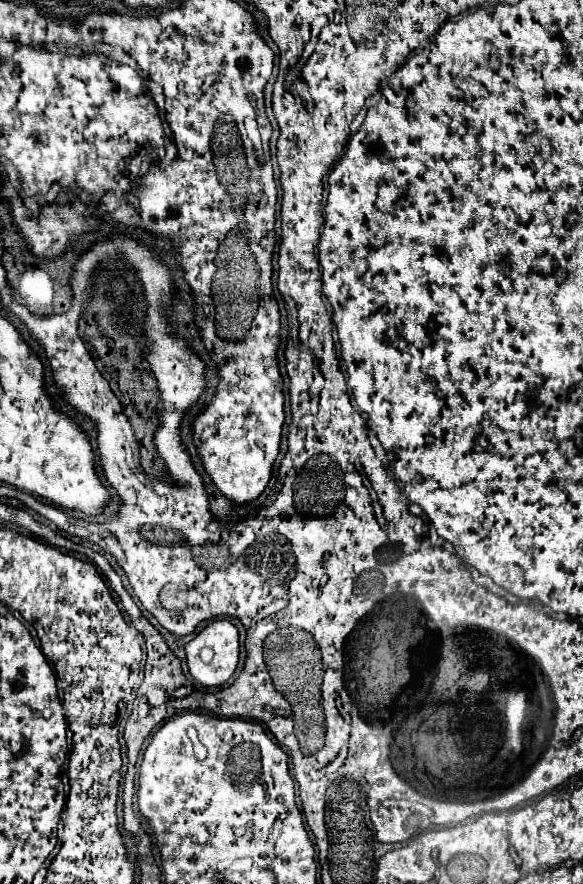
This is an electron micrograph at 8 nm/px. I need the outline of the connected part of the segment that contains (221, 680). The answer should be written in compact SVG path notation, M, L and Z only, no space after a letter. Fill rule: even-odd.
M215 620L205 630L201 630L187 646L187 664L191 676L203 686L221 686L225 684L237 668L239 662L239 632L229 620ZM203 648L211 648L213 656L207 660L203 658Z

